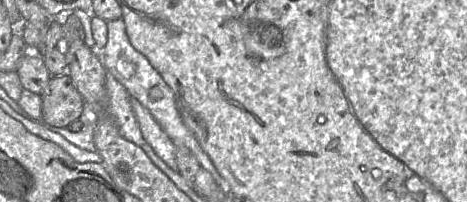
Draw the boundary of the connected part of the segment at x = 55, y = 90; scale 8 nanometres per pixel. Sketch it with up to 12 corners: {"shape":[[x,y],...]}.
{"shape":[[70,75],[52,76],[42,122],[67,128],[84,111]]}

